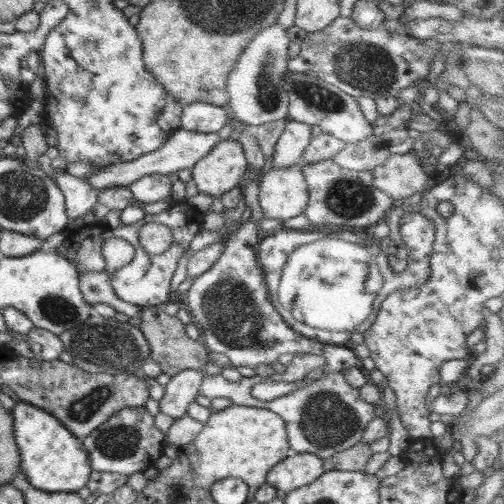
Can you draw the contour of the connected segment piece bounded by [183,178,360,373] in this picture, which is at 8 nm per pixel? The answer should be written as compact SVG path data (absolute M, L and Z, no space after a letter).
M254 178L243 183L247 214L224 238L224 248L218 260L206 272L195 277L184 296L183 306L200 329L202 344L209 352L220 352L222 356L228 356L234 367L250 366L254 369L258 364L272 364L281 354L304 353L322 355L330 372L342 373L360 362L351 345L326 344L316 339L310 344L308 338L294 332L282 320L269 299L269 290L257 257L259 221L265 217L258 203L258 185L258 179Z

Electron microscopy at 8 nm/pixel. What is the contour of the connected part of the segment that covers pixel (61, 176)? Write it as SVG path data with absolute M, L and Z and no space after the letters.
M54 169L55 183L65 197L66 214L69 220L86 218L94 204L98 202L98 190L83 178L66 171Z

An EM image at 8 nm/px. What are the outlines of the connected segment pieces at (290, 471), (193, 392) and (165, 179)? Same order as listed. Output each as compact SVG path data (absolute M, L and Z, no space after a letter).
M310 452L295 453L290 458L278 462L268 472L267 482L274 485L277 490L288 492L313 483L324 474L322 459Z
M186 369L177 372L165 386L164 397L159 401L160 412L174 419L187 415L190 404L196 402L203 373Z
M153 174L143 176L127 187L135 203L140 201L147 204L171 200L172 185L169 175Z

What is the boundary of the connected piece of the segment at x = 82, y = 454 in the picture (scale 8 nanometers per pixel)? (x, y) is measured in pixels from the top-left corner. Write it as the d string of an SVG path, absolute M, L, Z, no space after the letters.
M23 401L16 403L12 412L14 440L20 448L21 472L38 490L46 492L78 493L87 486L93 472L85 446L50 413Z

